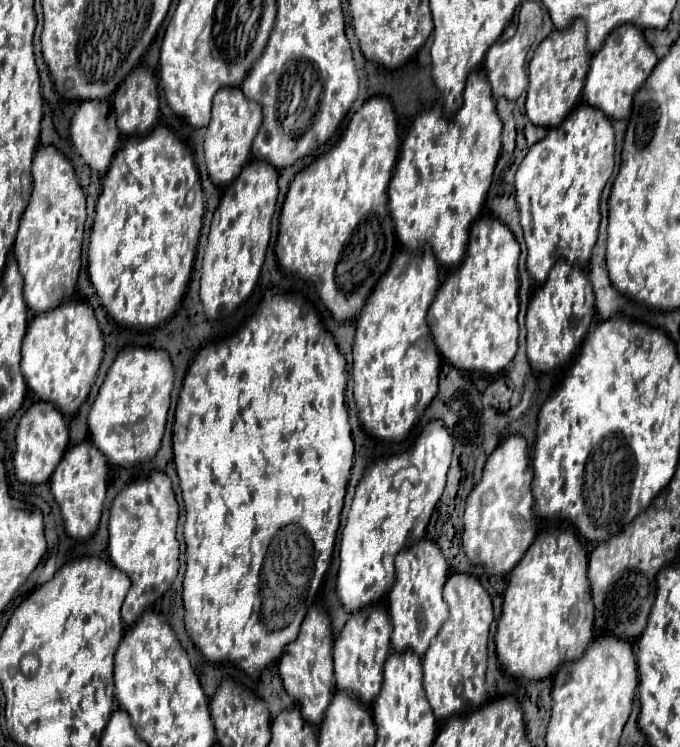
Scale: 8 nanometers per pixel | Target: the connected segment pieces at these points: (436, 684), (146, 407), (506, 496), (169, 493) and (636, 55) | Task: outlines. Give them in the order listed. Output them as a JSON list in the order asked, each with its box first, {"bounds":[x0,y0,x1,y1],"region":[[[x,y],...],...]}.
[{"bounds":[424,575,494,719],"region":[[[450,575],[444,585],[444,599],[450,605],[450,617],[424,655],[424,689],[438,719],[462,715],[486,703],[484,683],[488,661],[488,633],[494,621],[490,595],[476,575]]]},{"bounds":[88,347,174,467],"region":[[[126,347],[116,355],[116,361],[108,369],[88,415],[90,437],[106,455],[108,463],[130,467],[134,463],[148,461],[158,453],[172,385],[174,365],[164,349]]]},{"bounds":[464,433,536,573],"region":[[[520,433],[508,435],[488,457],[480,483],[466,497],[464,509],[464,551],[472,563],[492,567],[496,573],[510,573],[522,559],[524,551],[536,537],[534,495],[532,495],[532,467],[528,459],[528,445]]]},{"bounds":[108,471,180,625],"region":[[[152,471],[148,477],[140,477],[128,483],[112,503],[108,525],[108,555],[110,561],[132,581],[132,587],[122,605],[122,619],[126,625],[132,625],[142,615],[142,611],[152,607],[176,579],[180,565],[180,545],[176,541],[178,515],[180,513],[172,483],[162,471]]]},{"bounds":[582,25,656,119],"region":[[[620,25],[606,37],[600,51],[594,53],[584,83],[582,99],[592,107],[602,109],[612,119],[626,119],[632,109],[634,93],[644,85],[654,65],[656,65],[656,55],[652,47],[648,47],[644,33],[632,25]]]}]

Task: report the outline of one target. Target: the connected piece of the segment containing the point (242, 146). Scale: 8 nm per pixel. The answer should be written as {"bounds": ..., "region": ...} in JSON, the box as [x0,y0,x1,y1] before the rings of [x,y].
{"bounds":[204,87,262,185],"region":[[[222,87],[212,105],[212,119],[204,137],[208,175],[214,185],[228,185],[250,159],[252,141],[262,123],[262,105],[248,99],[240,87]]]}

